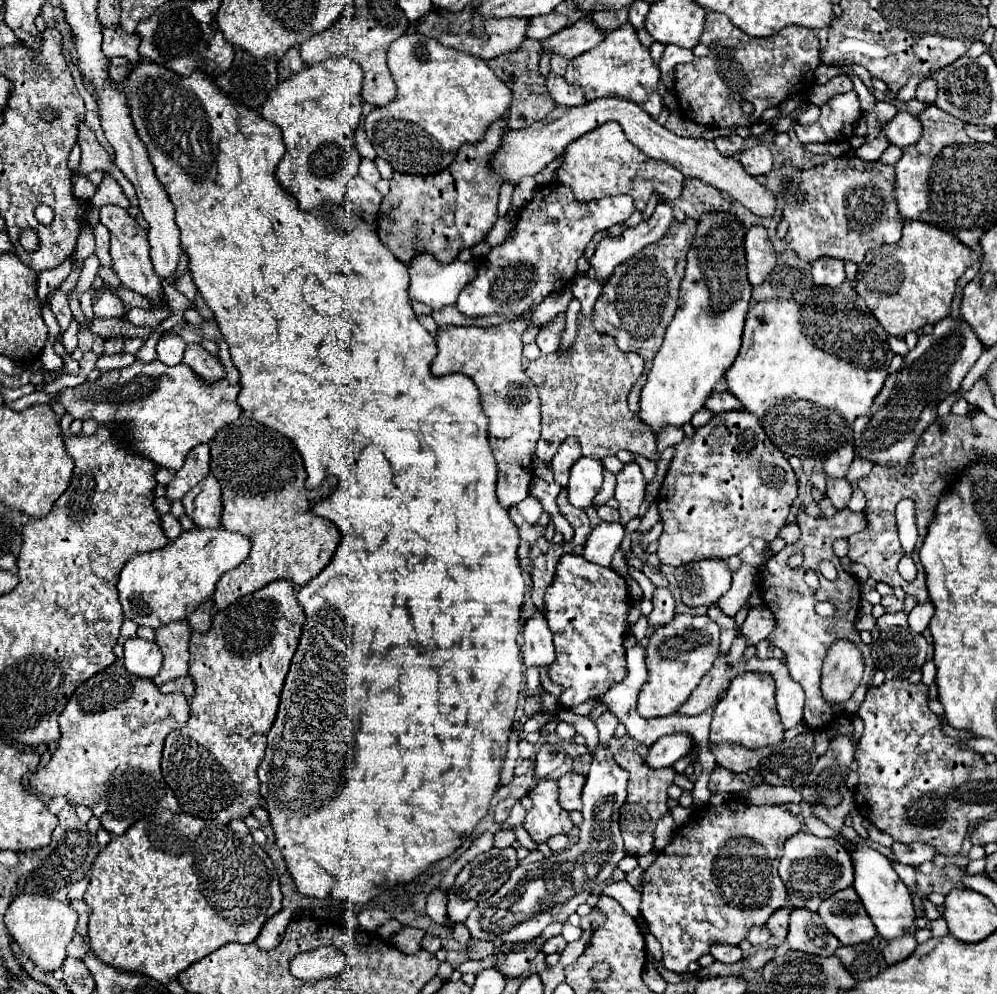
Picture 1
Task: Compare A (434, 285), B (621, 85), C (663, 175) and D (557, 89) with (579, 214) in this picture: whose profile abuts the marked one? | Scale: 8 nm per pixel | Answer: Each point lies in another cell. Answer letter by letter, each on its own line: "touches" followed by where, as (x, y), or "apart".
A: touches (464, 288)
B: apart
C: touches (598, 198)
D: apart

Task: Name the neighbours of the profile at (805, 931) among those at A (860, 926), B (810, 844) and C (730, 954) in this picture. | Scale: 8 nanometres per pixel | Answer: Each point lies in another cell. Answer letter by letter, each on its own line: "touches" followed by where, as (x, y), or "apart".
A: touches (828, 928)
B: touches (804, 907)
C: apart

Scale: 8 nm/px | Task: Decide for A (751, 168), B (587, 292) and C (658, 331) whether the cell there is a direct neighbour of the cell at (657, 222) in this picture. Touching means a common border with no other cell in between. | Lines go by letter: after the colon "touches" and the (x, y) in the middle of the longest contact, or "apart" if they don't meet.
A: apart
B: touches (594, 278)
C: touches (641, 249)

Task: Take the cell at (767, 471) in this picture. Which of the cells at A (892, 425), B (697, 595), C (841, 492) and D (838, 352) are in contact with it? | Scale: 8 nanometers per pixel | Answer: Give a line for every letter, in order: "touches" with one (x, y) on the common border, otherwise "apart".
A: apart
B: touches (699, 559)
C: apart
D: touches (765, 432)

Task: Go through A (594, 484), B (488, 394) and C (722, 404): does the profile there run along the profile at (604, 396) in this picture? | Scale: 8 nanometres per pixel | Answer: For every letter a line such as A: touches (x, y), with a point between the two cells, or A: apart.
A: touches (592, 458)
B: touches (540, 407)
C: apart

